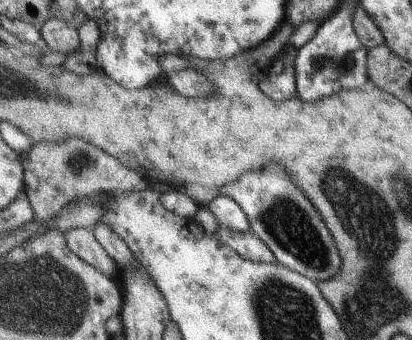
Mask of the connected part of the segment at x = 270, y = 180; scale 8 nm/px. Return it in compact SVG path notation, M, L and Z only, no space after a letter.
M269 164L260 172L251 170L224 186L221 195L232 197L240 204L253 235L269 248L277 263L314 282L327 281L339 271L340 257L322 217L279 164Z

